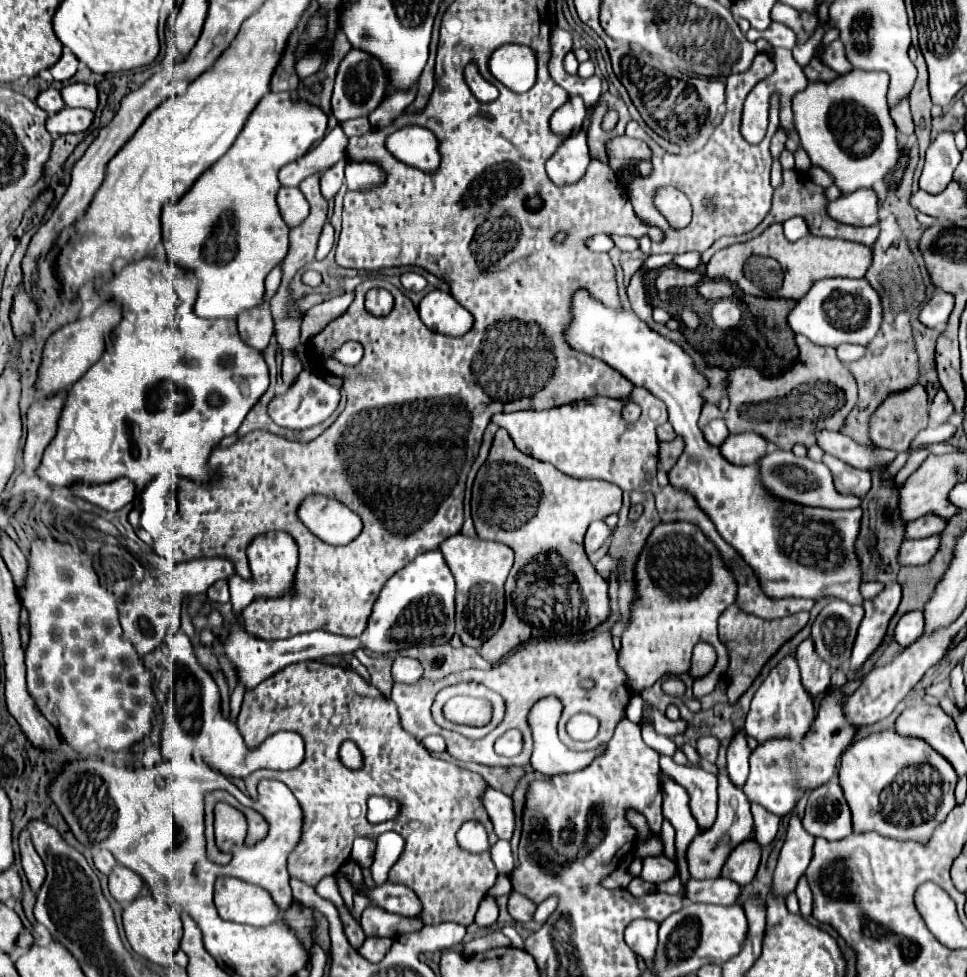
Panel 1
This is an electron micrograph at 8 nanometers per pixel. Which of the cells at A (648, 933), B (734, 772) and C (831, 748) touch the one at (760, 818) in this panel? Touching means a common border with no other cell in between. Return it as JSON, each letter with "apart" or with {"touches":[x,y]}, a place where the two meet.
{"A":"apart","B":"apart","C":{"touches":[766,810]}}

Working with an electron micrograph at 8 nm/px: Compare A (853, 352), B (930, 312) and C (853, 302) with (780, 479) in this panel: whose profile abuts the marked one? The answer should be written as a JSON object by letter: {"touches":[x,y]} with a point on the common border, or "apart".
{"A":"apart","B":"apart","C":"apart"}

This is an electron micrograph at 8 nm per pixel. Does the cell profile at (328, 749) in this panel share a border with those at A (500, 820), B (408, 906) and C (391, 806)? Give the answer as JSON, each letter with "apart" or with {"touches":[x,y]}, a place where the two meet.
{"A":{"touches":[488,814]},"B":{"touches":[411,890]},"C":{"touches":[385,821]}}

